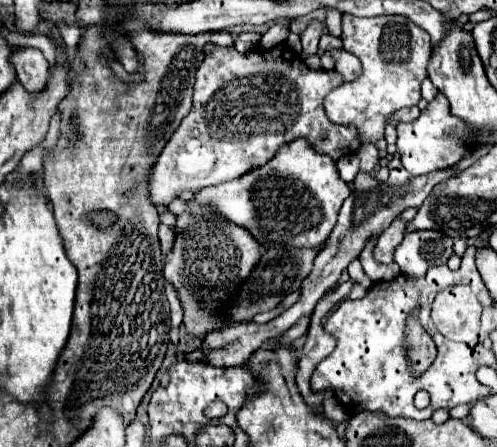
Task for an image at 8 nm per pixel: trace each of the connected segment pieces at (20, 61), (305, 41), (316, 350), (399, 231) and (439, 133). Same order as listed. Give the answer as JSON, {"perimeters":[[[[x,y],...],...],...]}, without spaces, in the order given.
{"perimeters":[[[[24,47],[12,51],[12,67],[16,69],[16,77],[30,93],[40,93],[46,87],[50,77],[48,61],[44,59],[42,51]]],[[[312,21],[312,23],[302,31],[302,35],[300,35],[300,39],[302,39],[302,51],[304,51],[306,55],[314,55],[314,53],[318,51],[318,41],[320,41],[322,35],[324,35],[324,25],[318,23],[318,21]]],[[[312,317],[306,345],[302,349],[302,354],[298,359],[298,373],[296,374],[296,383],[304,400],[313,409],[323,407],[324,393],[313,393],[310,387],[310,379],[316,368],[316,365],[332,353],[336,347],[336,339],[324,331],[322,319]]],[[[402,217],[394,219],[390,223],[390,227],[380,233],[378,237],[378,243],[374,247],[374,259],[382,265],[386,263],[392,263],[392,257],[394,257],[394,251],[396,251],[396,245],[404,239],[404,233],[406,233],[406,221]]],[[[438,93],[428,103],[428,107],[420,113],[416,121],[402,123],[400,127],[396,127],[396,131],[397,152],[400,154],[404,168],[413,176],[430,173],[448,165],[456,165],[464,157],[466,149],[476,145],[476,137],[472,137],[472,129],[468,129],[468,125],[464,125],[460,117],[450,115],[448,99],[442,93]]]]}

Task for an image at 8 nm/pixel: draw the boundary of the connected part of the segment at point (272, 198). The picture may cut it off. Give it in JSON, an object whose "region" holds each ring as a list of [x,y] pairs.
{"region":[[[304,141],[284,145],[272,161],[250,173],[202,189],[194,195],[200,205],[214,207],[228,221],[246,227],[264,249],[280,247],[316,247],[332,233],[344,199],[350,195],[348,183],[338,175],[336,163],[326,155],[308,149]]]}

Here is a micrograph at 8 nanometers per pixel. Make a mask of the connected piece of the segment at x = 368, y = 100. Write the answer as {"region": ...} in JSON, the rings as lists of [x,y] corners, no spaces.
{"region":[[[342,15],[342,29],[344,49],[362,61],[364,73],[356,81],[344,83],[326,95],[326,117],[336,125],[354,123],[360,131],[362,143],[376,143],[384,137],[386,119],[396,109],[414,107],[420,101],[420,83],[428,77],[426,65],[432,53],[432,43],[424,29],[400,15],[372,19]]]}

